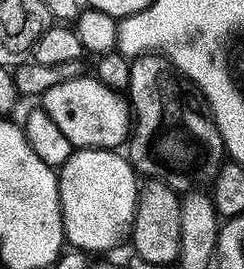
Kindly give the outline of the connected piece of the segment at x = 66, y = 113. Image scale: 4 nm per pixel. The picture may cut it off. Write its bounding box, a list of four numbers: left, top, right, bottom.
[43,76,134,151]

